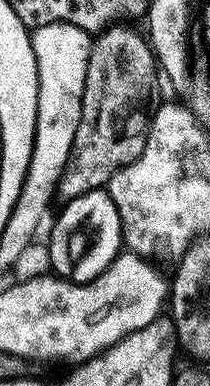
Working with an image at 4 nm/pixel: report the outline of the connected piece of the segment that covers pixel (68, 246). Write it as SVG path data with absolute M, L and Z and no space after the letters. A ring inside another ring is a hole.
M96 190L68 200L62 207L63 213L51 228L50 267L54 275L72 284L87 284L100 276L121 251L123 231L117 206L113 206L106 191Z

